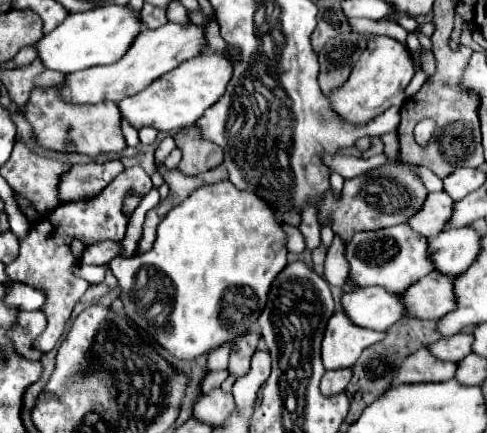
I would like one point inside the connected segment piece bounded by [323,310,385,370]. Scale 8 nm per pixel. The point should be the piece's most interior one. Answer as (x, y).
(344, 341)

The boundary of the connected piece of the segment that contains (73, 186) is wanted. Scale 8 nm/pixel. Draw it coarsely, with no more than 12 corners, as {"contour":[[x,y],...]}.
{"contour":[[119,160],[73,166],[59,200],[97,196],[121,170]]}

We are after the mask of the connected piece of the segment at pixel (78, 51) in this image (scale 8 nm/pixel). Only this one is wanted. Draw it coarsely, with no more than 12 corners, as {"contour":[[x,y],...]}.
{"contour":[[139,12],[69,14],[37,44],[51,70],[113,64],[141,32]]}

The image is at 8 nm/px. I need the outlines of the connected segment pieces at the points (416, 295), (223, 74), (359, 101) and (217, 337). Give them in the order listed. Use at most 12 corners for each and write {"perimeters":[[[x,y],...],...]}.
{"perimeters":[[[431,272],[405,294],[409,316],[439,320],[457,308],[453,276]],[[201,54],[119,102],[135,126],[179,130],[223,94],[233,60]],[[369,40],[331,108],[365,124],[405,102],[415,60],[403,42]],[[199,188],[109,262],[187,360],[243,336],[285,266],[277,210]]]}

